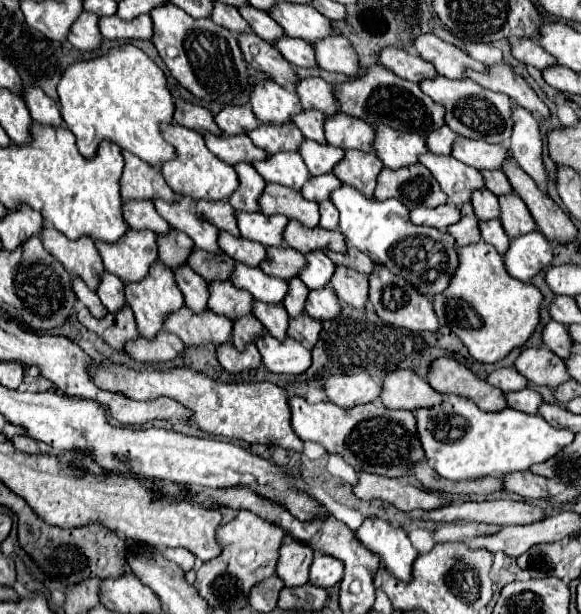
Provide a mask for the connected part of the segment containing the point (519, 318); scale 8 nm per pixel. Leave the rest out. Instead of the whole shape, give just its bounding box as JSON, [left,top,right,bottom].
[432,241,544,363]

